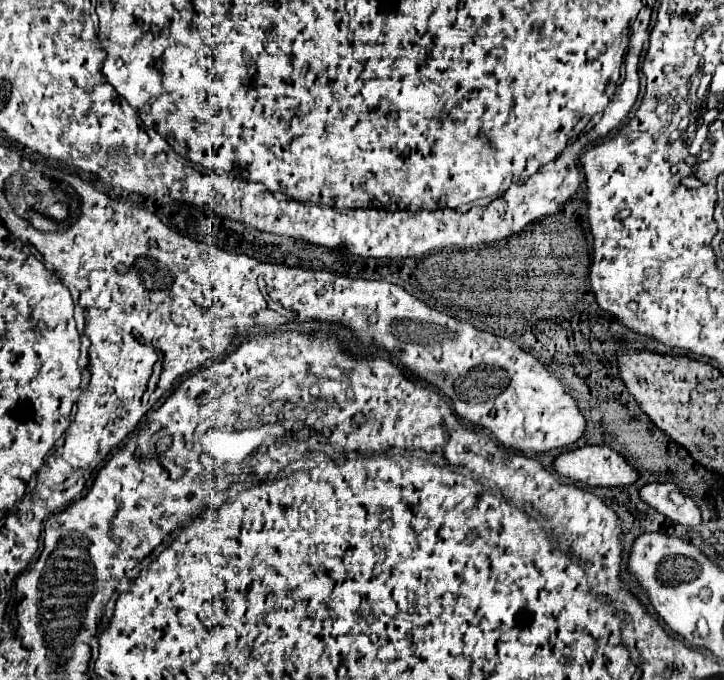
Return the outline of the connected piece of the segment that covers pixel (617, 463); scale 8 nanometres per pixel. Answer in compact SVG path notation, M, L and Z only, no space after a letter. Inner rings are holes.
M583 446L559 454L553 460L559 476L587 486L629 486L637 482L637 472L607 446Z

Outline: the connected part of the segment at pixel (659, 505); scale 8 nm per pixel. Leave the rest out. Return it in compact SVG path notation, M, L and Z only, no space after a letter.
M645 484L639 490L639 498L675 524L697 526L701 522L701 512L695 502L673 484Z

